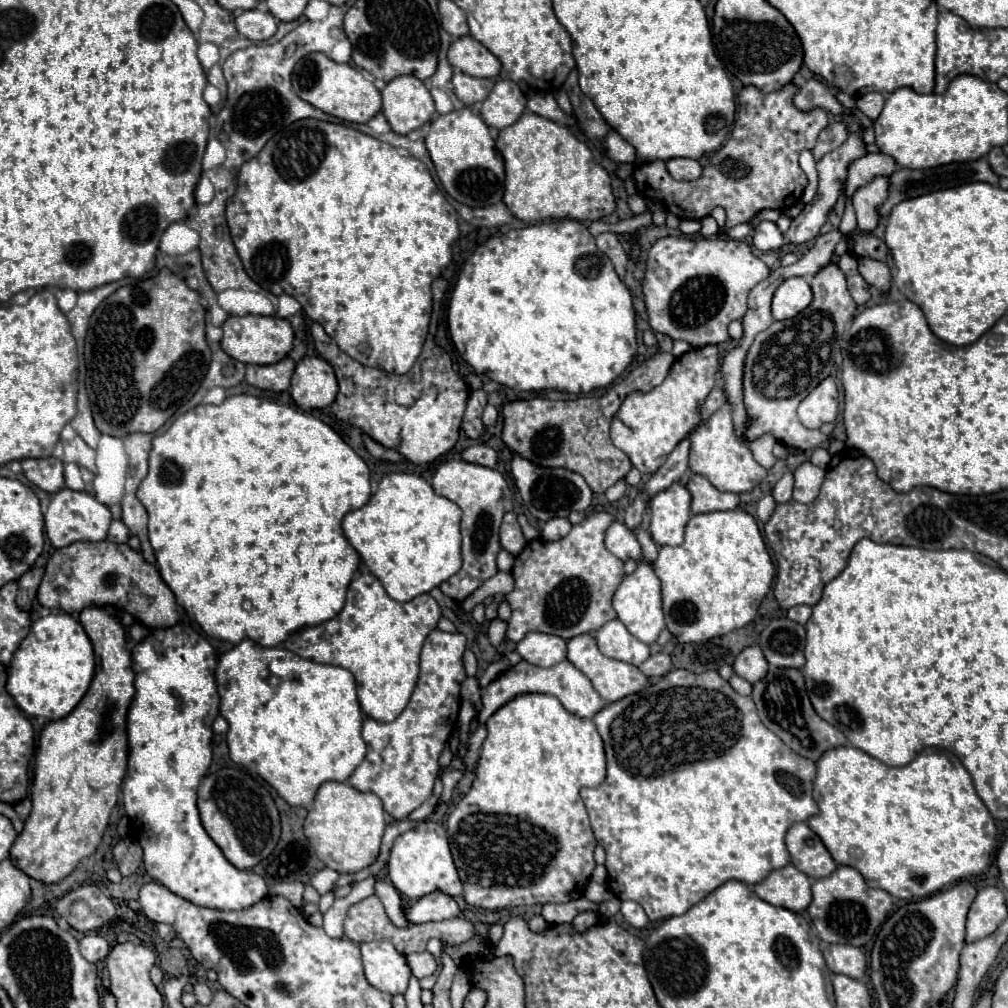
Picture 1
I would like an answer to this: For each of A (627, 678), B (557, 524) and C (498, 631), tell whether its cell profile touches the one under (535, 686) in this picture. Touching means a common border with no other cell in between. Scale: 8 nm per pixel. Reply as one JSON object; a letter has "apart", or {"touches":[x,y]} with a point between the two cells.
{"A":{"touches":[588,680]},"B":"apart","C":"apart"}

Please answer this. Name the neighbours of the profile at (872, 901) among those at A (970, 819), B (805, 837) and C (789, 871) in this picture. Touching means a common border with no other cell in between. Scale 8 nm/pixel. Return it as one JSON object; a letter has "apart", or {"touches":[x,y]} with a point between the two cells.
{"A":{"touches":[865,880]},"B":{"touches":[825,876]},"C":{"touches":[811,896]}}

